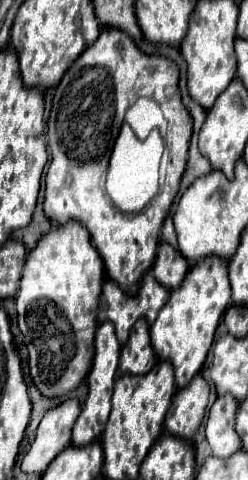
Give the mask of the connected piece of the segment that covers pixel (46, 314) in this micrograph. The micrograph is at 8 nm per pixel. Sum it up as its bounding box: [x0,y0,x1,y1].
[16,222,102,398]

